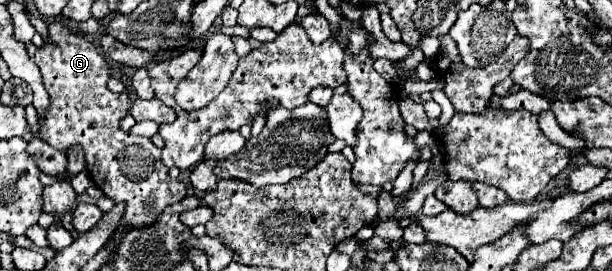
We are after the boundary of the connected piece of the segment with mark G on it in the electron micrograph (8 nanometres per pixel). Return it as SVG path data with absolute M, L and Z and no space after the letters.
M59 21L49 25L49 37L51 43L45 43L43 47L27 43L27 51L37 63L51 99L43 121L39 121L37 133L57 151L67 151L71 145L79 143L85 149L85 171L93 185L113 199L113 203L125 203L123 219L107 241L109 245L119 245L127 231L155 225L165 207L185 199L187 187L169 177L169 169L163 167L161 161L161 149L157 149L149 137L131 135L119 129L121 117L129 111L129 99L127 93L111 93L107 89L111 65L99 49L87 41L87 37L69 31Z

